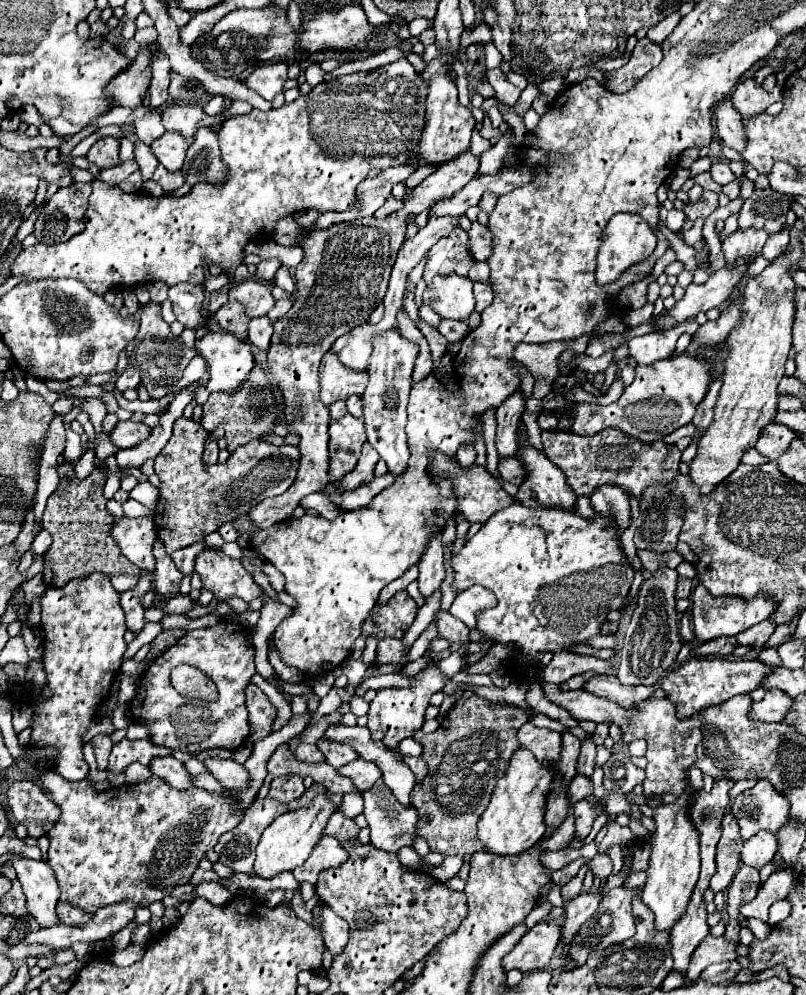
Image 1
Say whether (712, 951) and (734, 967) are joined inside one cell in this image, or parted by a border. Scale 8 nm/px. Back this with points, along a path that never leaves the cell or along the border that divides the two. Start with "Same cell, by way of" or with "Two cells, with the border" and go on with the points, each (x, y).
Two cells, with the border (699, 977), (699, 975), (708, 966), (710, 966), (710, 964), (737, 960)

